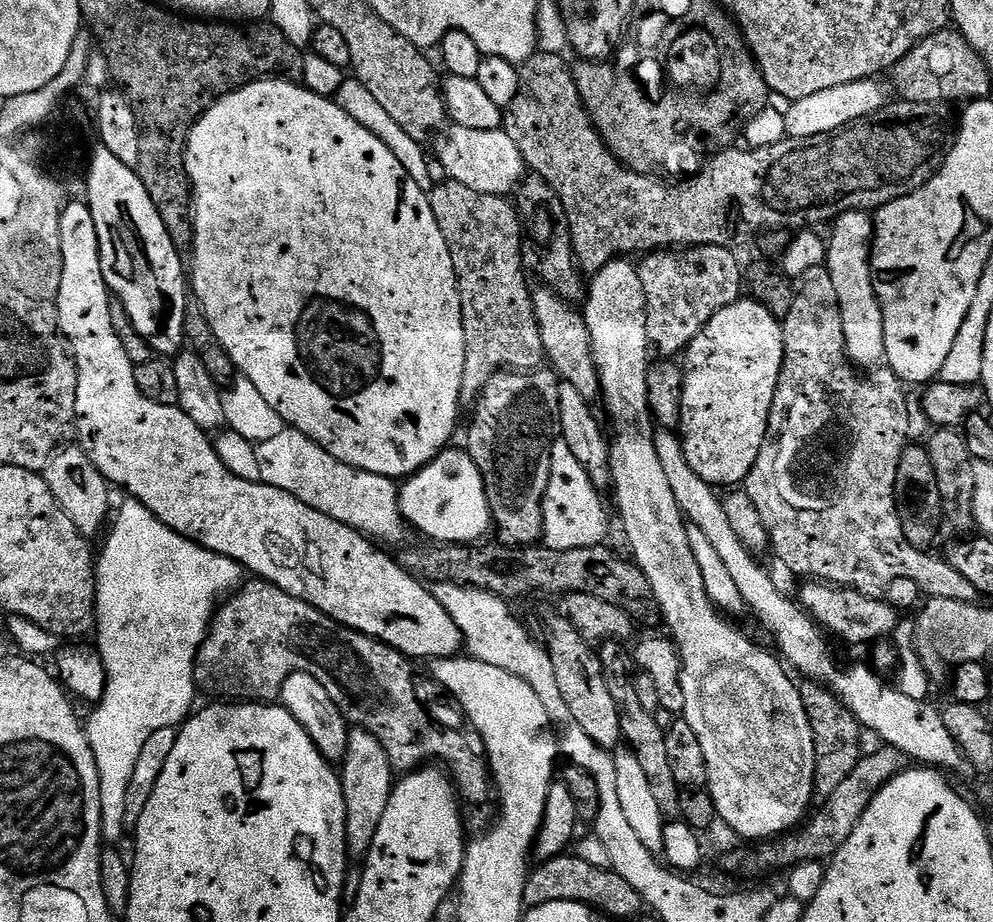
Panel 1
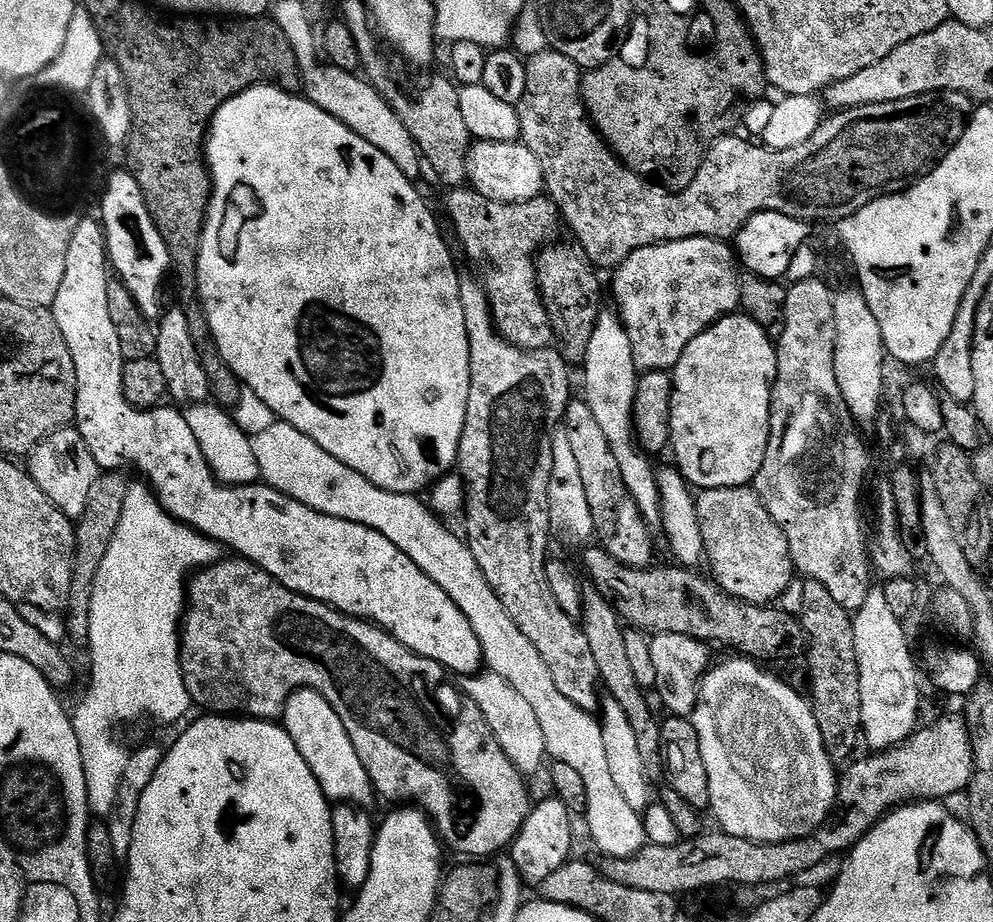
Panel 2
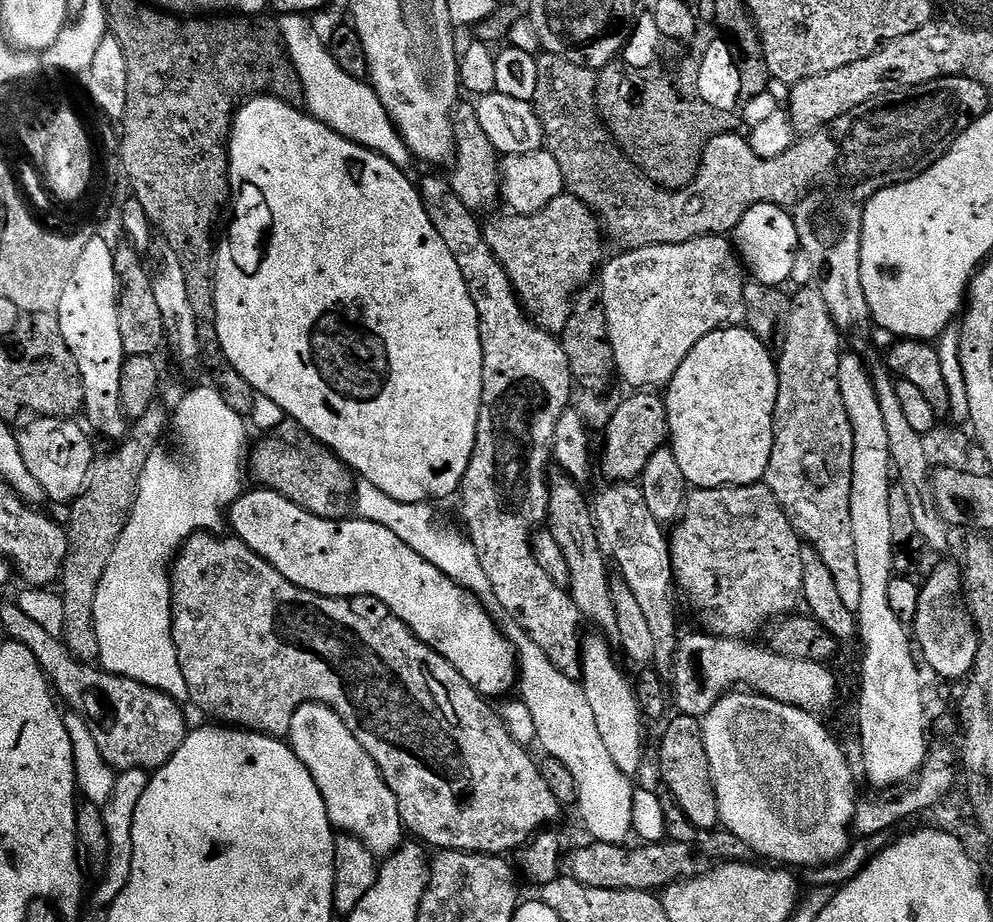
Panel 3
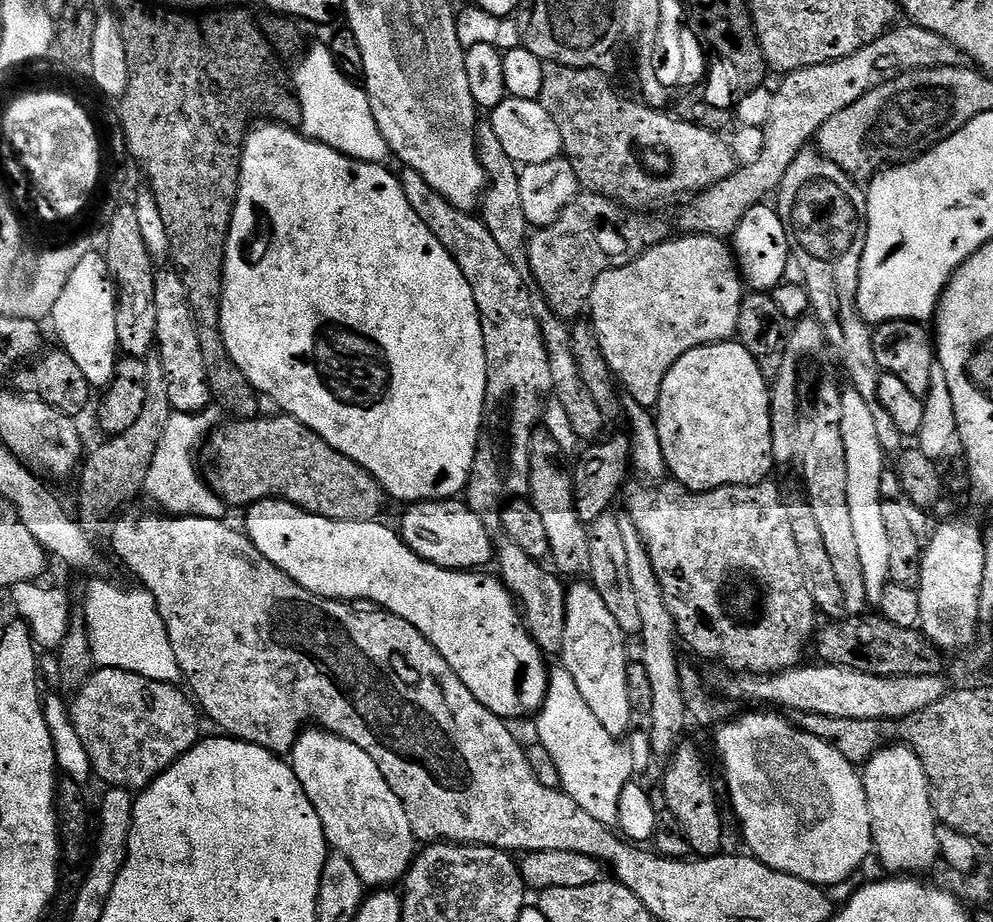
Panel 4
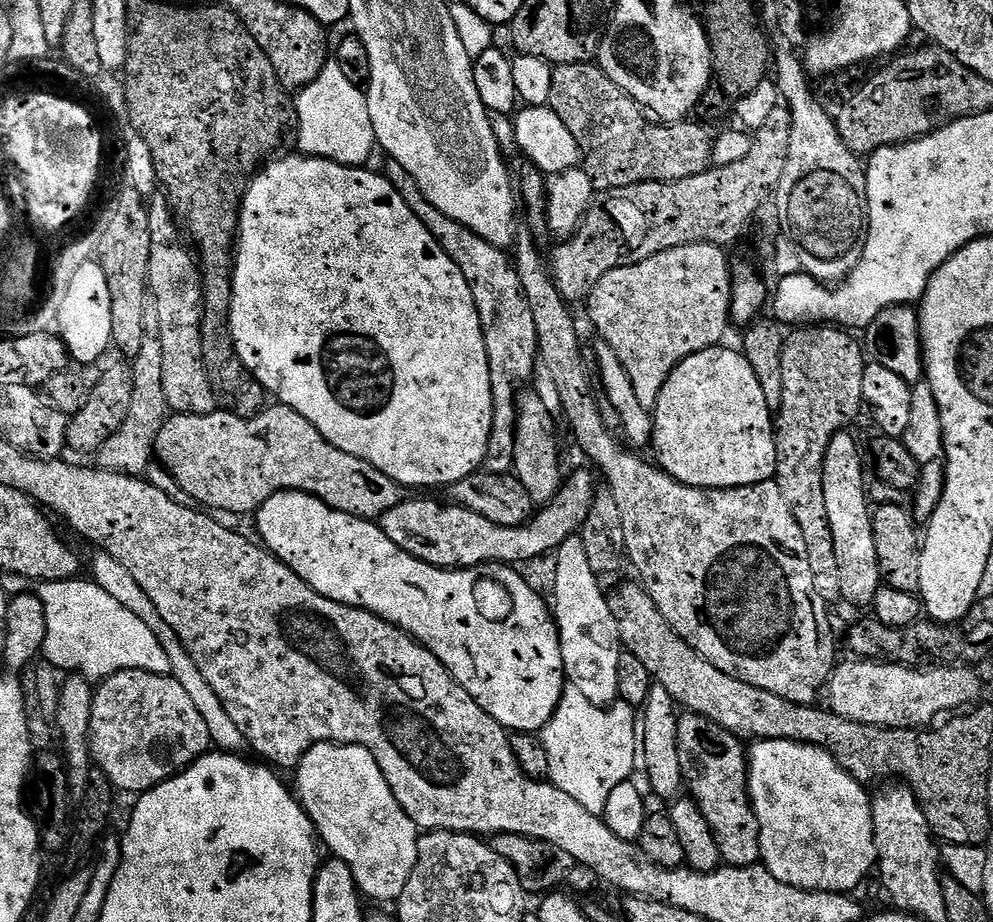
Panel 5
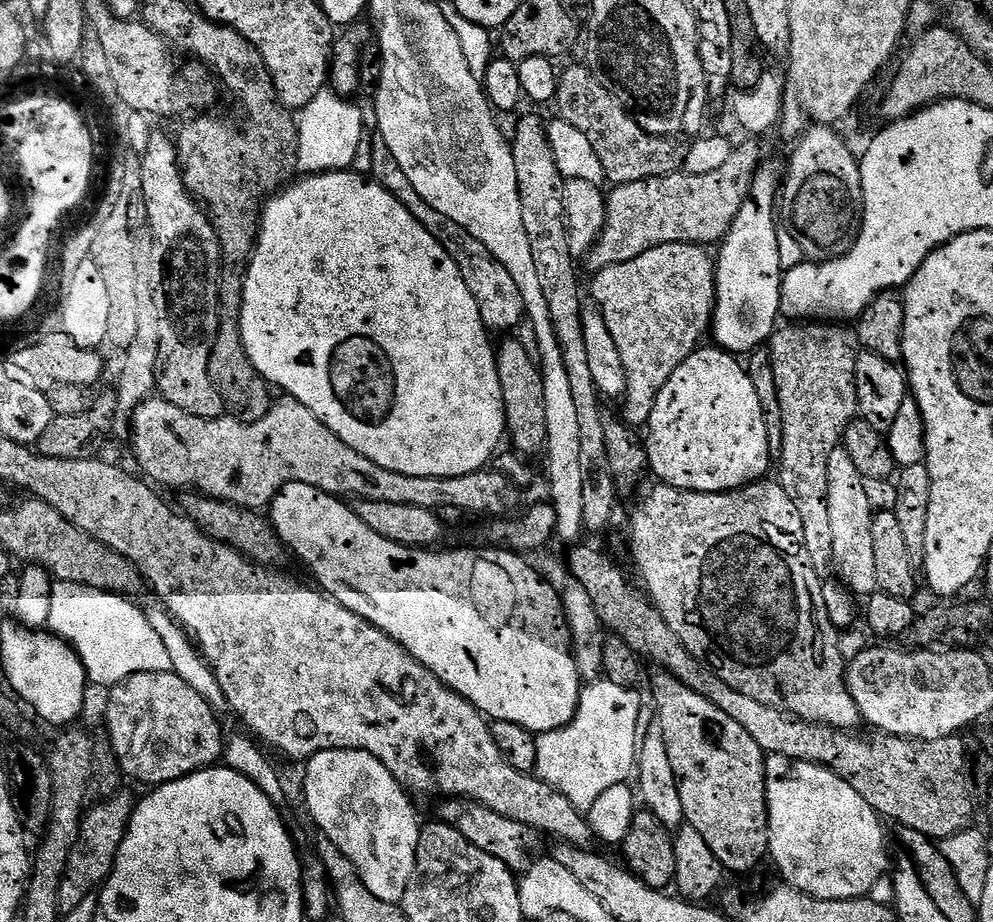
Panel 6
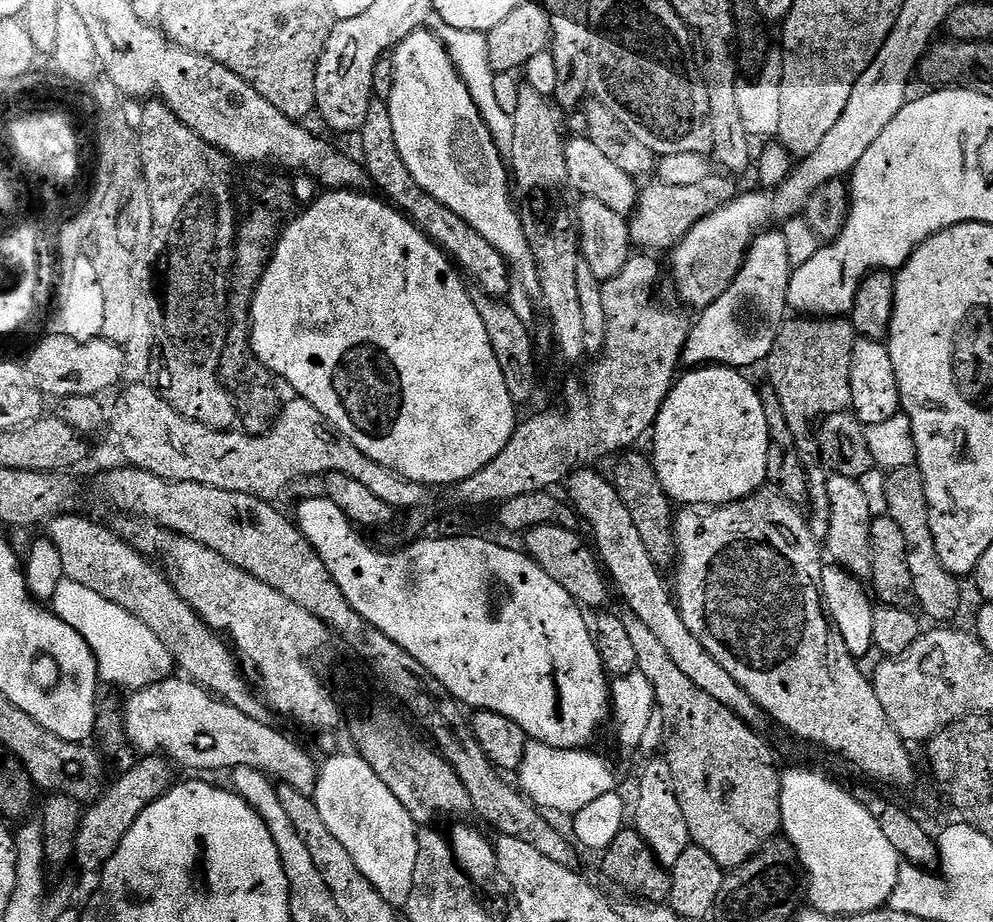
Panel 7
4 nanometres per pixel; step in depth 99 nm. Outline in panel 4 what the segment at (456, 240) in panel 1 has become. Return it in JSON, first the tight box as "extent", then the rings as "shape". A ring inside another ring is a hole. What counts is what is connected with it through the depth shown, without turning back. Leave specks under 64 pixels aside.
{"extent":[528,194,670,322],"shape":[[[581,194],[576,196],[574,202],[570,202],[570,206],[566,206],[566,210],[562,210],[562,214],[550,226],[531,233],[528,242],[528,268],[530,269],[530,276],[532,272],[533,277],[531,276],[531,279],[534,281],[534,284],[534,279],[536,279],[536,284],[540,287],[539,295],[547,301],[548,305],[550,305],[554,312],[561,318],[569,322],[575,321],[577,319],[575,316],[578,315],[580,311],[585,311],[588,299],[591,298],[592,291],[594,290],[594,282],[598,282],[598,278],[602,278],[602,274],[606,270],[626,266],[631,260],[638,259],[648,248],[652,248],[655,244],[663,244],[665,240],[669,239],[670,232],[668,232],[667,222],[660,216],[652,215],[656,214],[645,214],[643,211],[633,210],[613,200],[611,196],[602,196],[599,194]]]}

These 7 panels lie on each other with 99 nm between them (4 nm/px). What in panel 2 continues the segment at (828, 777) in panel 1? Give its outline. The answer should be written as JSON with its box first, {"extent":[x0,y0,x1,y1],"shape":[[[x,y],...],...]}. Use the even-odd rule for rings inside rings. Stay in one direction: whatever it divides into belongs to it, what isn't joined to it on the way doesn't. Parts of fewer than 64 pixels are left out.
{"extent":[798,579,862,762],"shape":[[[805,579],[804,589],[800,592],[800,612],[798,619],[804,627],[804,635],[810,641],[806,648],[806,661],[808,660],[808,680],[812,683],[812,696],[810,703],[812,713],[816,715],[818,730],[822,730],[822,742],[826,746],[826,754],[833,762],[848,762],[857,755],[856,743],[862,740],[862,690],[860,689],[860,667],[858,666],[858,650],[854,646],[854,616],[838,606],[822,586],[822,582]]]}

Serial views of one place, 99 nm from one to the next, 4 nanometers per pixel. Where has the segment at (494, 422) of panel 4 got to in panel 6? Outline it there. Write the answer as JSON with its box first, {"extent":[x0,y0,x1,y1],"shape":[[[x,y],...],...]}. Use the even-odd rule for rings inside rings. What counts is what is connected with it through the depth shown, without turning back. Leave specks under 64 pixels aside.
{"extent":[370,134,525,334],"shape":[[[378,134],[373,135],[372,140],[370,176],[387,192],[394,194],[394,198],[398,198],[398,202],[402,202],[402,206],[406,206],[406,210],[410,210],[410,214],[414,214],[414,218],[419,224],[440,243],[442,250],[446,250],[446,254],[450,254],[450,258],[454,258],[454,266],[458,266],[458,274],[462,274],[462,282],[466,282],[470,294],[474,294],[474,302],[478,302],[482,322],[488,328],[489,333],[504,332],[500,334],[508,334],[519,328],[521,321],[525,319],[524,303],[522,294],[518,294],[518,286],[514,283],[514,278],[510,278],[506,266],[502,266],[502,262],[498,262],[498,258],[494,258],[494,254],[490,254],[490,250],[486,250],[486,246],[482,246],[482,242],[478,242],[478,238],[474,238],[474,234],[462,230],[462,226],[458,226],[458,222],[450,222],[450,218],[446,218],[446,214],[438,214],[438,210],[434,210],[434,206],[422,202],[418,190],[414,190],[414,186],[410,186],[410,178],[406,178],[402,166],[398,166],[398,158],[394,158],[394,154],[390,154],[390,146],[386,146],[386,142]]]}

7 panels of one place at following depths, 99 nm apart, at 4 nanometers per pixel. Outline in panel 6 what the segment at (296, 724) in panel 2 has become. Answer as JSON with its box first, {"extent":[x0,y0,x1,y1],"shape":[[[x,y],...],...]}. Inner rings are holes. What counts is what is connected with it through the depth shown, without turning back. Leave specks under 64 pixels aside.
{"extent":[304,748,422,904],"shape":[[[331,748],[319,752],[308,759],[305,768],[308,769],[304,772],[304,800],[313,822],[324,831],[321,832],[323,839],[334,842],[334,846],[350,858],[362,882],[366,882],[366,890],[370,890],[374,898],[400,904],[414,871],[422,827],[422,820],[416,817],[416,808],[412,805],[413,797],[392,777],[390,770],[378,762],[378,758],[358,748]]]}

